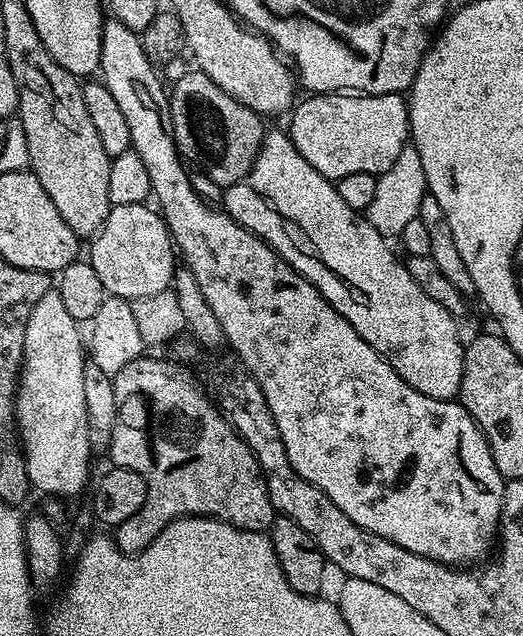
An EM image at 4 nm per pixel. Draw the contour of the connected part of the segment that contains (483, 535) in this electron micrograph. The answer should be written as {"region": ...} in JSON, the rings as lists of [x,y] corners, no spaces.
{"region":[[[104,19],[99,72],[101,73],[101,83],[109,90],[109,94],[113,94],[117,107],[125,117],[125,123],[129,125],[131,151],[135,152],[137,158],[141,158],[141,163],[145,166],[146,173],[149,174],[150,195],[153,200],[156,200],[154,203],[157,205],[163,221],[167,223],[168,230],[171,231],[171,239],[177,245],[178,255],[185,267],[197,278],[197,286],[201,286],[201,294],[205,294],[205,302],[209,302],[209,306],[213,306],[213,314],[217,314],[217,322],[221,322],[221,330],[225,334],[229,348],[239,355],[238,363],[247,369],[250,376],[257,382],[257,386],[261,386],[261,394],[265,394],[265,402],[269,402],[269,410],[273,410],[277,430],[281,430],[281,442],[285,442],[285,454],[292,466],[295,467],[295,472],[301,474],[301,478],[305,478],[313,486],[317,486],[317,490],[321,490],[326,496],[333,498],[334,504],[344,514],[349,514],[349,518],[353,518],[353,522],[357,522],[357,526],[361,526],[405,550],[413,550],[413,554],[452,566],[471,566],[476,562],[486,561],[489,553],[497,544],[499,519],[503,513],[505,477],[497,470],[491,448],[487,445],[483,432],[475,424],[475,419],[467,413],[462,403],[455,400],[429,398],[425,394],[413,390],[413,386],[409,386],[409,382],[405,382],[405,378],[401,378],[397,374],[397,370],[393,370],[393,366],[389,366],[389,362],[381,354],[377,354],[377,350],[373,350],[373,346],[369,346],[369,342],[365,342],[365,338],[361,338],[361,334],[357,334],[357,330],[353,330],[353,326],[349,322],[345,322],[345,318],[341,318],[341,314],[337,314],[337,310],[333,310],[333,306],[329,306],[329,302],[317,290],[317,286],[313,286],[301,274],[294,272],[264,240],[253,235],[249,230],[245,230],[245,226],[241,226],[239,221],[234,220],[230,213],[222,207],[205,203],[199,197],[197,190],[193,190],[192,173],[187,172],[188,165],[179,155],[175,145],[175,136],[171,132],[171,101],[168,89],[166,87],[163,89],[164,81],[161,76],[161,81],[159,81],[159,76],[155,73],[158,72],[156,65],[146,57],[140,33],[129,30],[129,26],[125,26],[117,19]]]}

